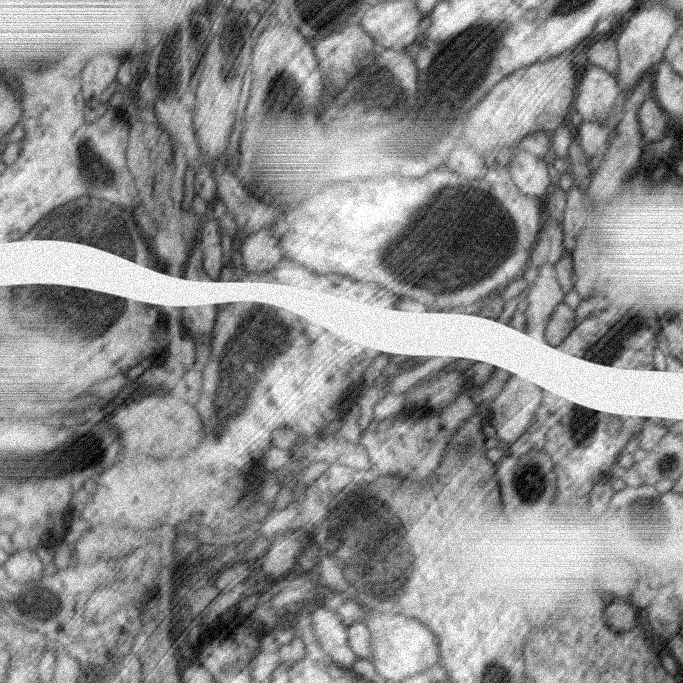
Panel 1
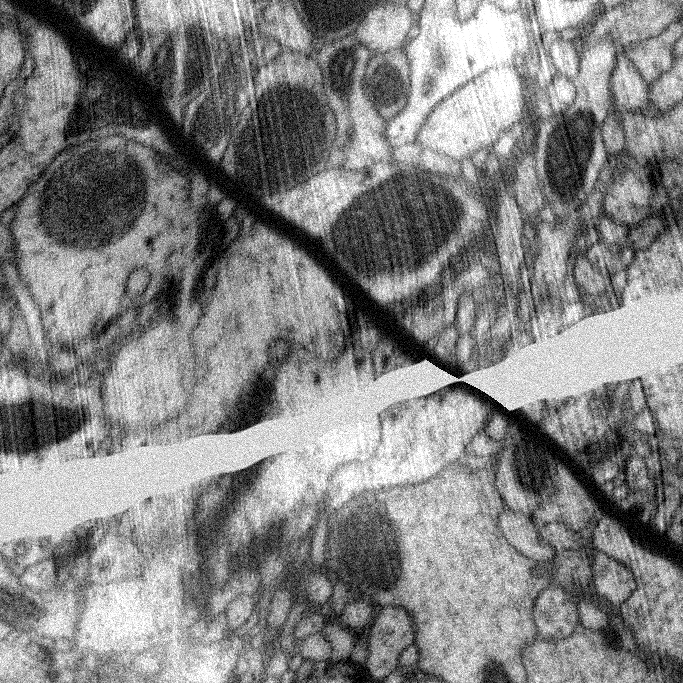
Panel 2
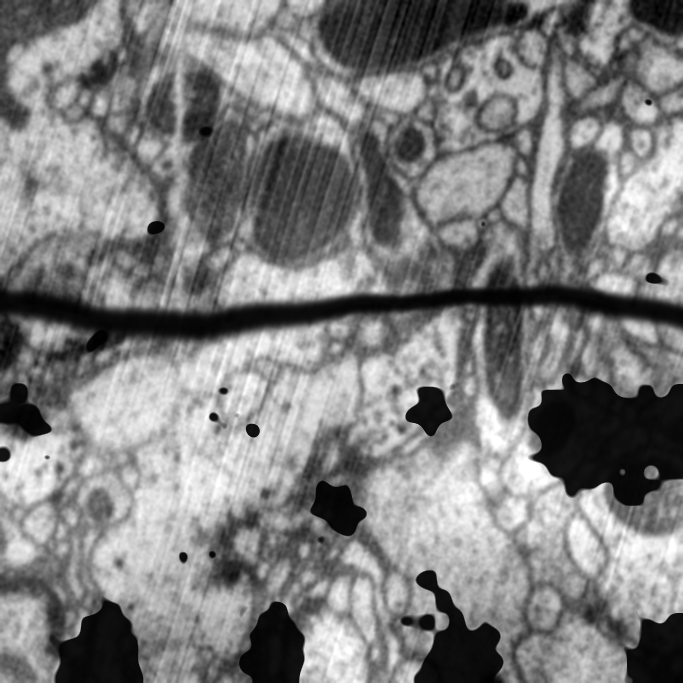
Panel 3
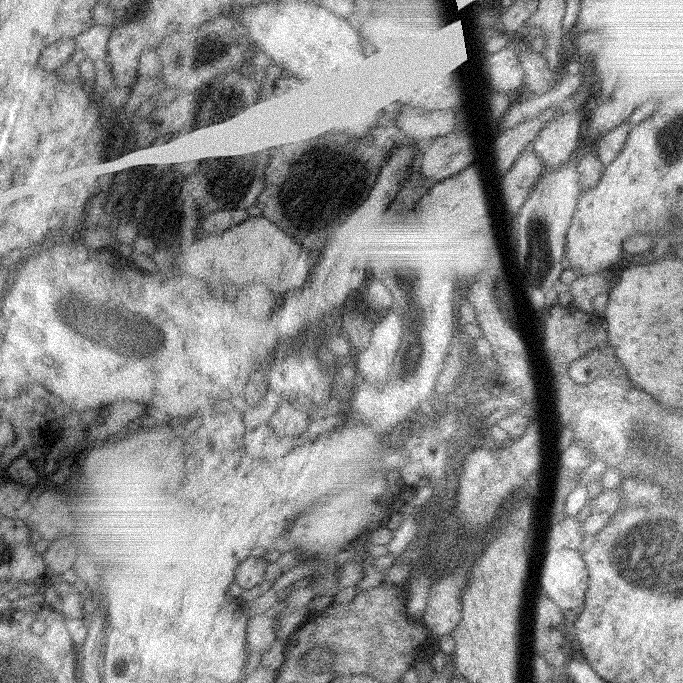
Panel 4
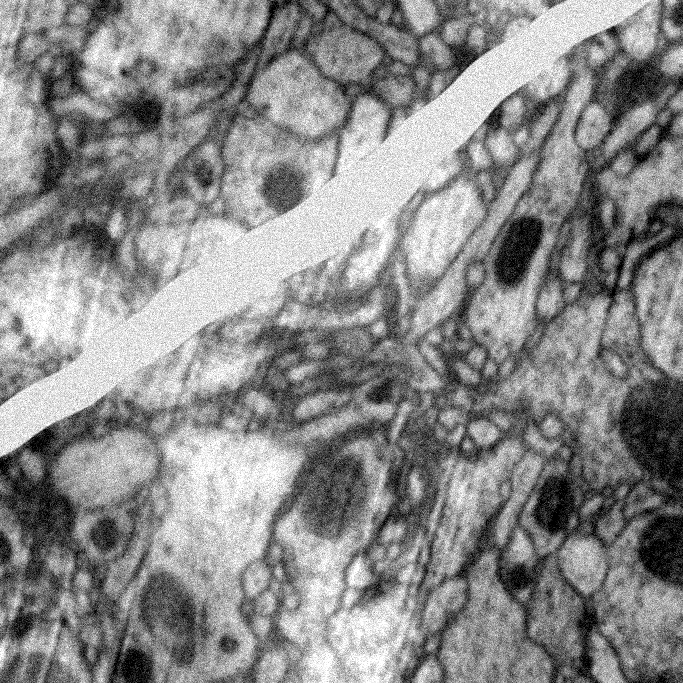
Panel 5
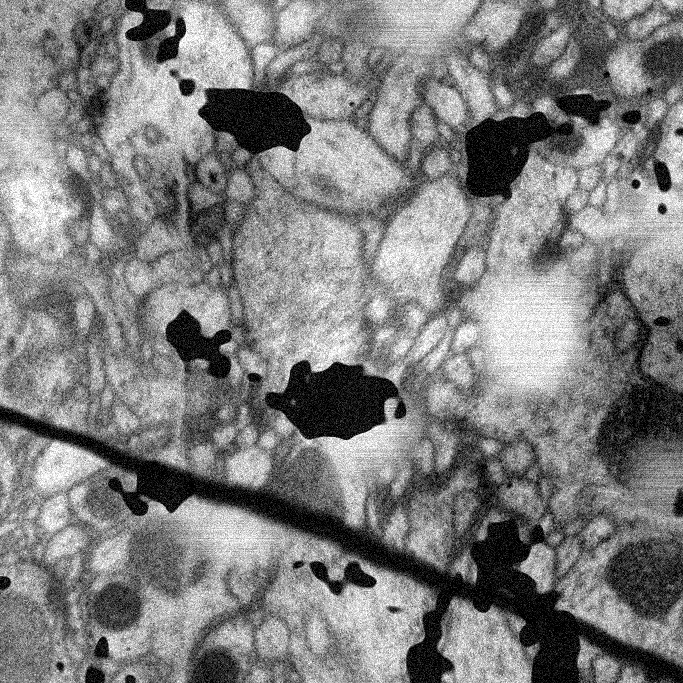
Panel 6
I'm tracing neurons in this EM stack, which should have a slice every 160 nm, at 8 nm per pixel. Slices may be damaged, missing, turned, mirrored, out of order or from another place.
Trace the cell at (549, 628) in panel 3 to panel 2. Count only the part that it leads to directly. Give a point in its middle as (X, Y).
(557, 616)

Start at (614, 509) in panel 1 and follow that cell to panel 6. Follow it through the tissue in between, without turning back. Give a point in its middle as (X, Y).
(616, 609)

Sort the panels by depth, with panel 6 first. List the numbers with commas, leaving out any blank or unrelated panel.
6, 5, 4, 3, 2, 1

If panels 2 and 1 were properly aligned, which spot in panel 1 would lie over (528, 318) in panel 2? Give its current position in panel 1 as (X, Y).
(565, 304)

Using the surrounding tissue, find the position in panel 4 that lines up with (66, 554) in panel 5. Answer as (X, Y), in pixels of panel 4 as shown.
(68, 546)

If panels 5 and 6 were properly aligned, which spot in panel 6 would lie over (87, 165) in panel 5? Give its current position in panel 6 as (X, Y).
(118, 208)

